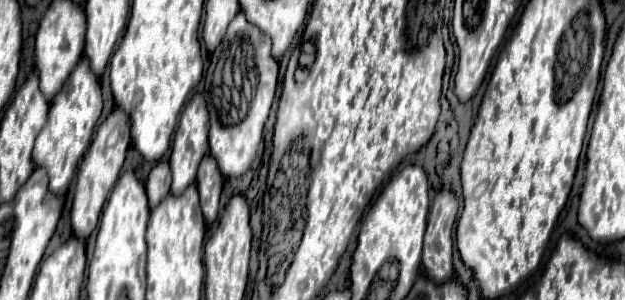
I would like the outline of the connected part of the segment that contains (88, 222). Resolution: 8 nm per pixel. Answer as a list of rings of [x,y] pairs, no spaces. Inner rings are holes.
[[[114,109],[108,119],[100,125],[98,133],[94,135],[94,141],[88,149],[88,153],[84,155],[84,161],[80,163],[80,169],[78,169],[78,179],[76,179],[76,193],[74,193],[74,203],[72,203],[72,229],[74,229],[74,235],[80,237],[82,241],[86,241],[92,231],[96,229],[98,221],[100,221],[100,213],[102,213],[102,207],[108,199],[108,193],[112,191],[118,175],[120,175],[120,169],[124,165],[124,159],[126,159],[126,151],[128,151],[128,145],[130,145],[130,123],[128,123],[128,115],[122,111],[122,109]]]

